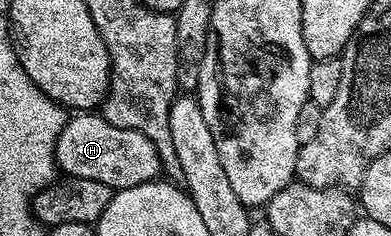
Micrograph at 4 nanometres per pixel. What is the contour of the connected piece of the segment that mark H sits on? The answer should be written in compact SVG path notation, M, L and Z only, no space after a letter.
M79 111L68 116L55 144L55 163L60 174L77 179L95 179L112 189L128 189L149 183L160 176L157 147L141 131L113 127L98 112Z

